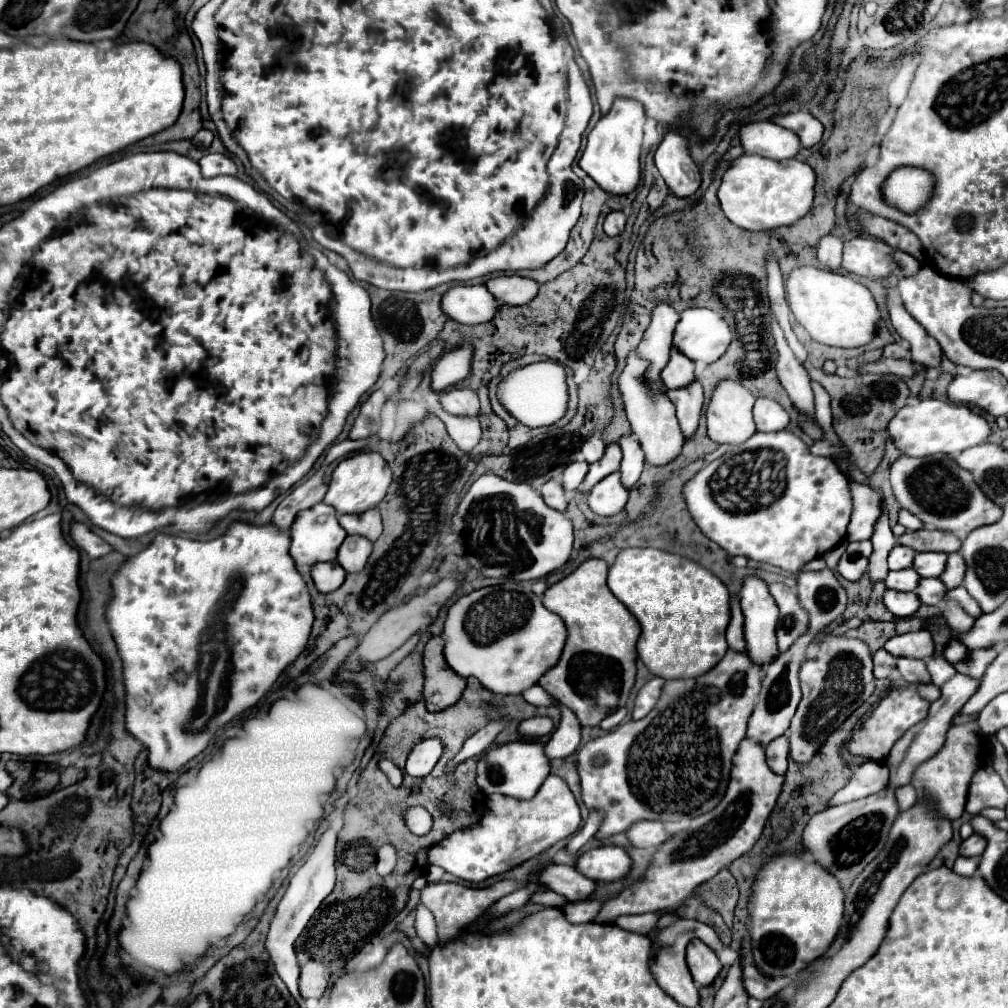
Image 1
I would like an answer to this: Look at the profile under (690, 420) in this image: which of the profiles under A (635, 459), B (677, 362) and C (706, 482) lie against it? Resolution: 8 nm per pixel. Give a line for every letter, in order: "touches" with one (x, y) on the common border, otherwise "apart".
A: apart
B: touches (682, 386)
C: apart

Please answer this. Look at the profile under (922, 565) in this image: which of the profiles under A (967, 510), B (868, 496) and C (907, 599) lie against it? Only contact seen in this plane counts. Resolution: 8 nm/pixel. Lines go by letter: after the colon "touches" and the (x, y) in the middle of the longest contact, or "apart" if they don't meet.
A: apart
B: apart
C: apart

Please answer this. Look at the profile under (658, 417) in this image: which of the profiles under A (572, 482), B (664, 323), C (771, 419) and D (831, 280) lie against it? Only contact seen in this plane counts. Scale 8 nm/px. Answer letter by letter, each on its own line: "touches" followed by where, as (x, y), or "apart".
A: apart
B: touches (646, 370)
C: apart
D: apart

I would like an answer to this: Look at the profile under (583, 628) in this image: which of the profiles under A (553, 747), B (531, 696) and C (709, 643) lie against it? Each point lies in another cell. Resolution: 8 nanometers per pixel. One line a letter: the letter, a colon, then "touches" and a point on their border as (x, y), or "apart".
A: touches (571, 710)
B: touches (546, 691)
C: touches (625, 608)

